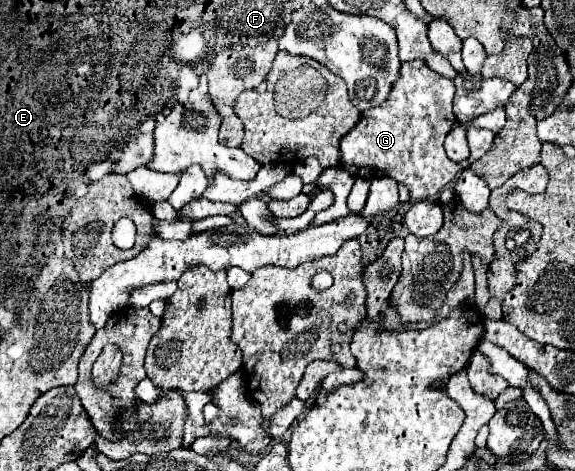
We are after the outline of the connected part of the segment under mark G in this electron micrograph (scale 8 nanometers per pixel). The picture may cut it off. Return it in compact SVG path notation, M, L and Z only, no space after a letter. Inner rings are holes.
M423 60L403 62L401 80L393 86L391 98L387 98L385 104L363 112L361 120L343 136L343 142L340 143L340 167L355 178L393 178L409 188L411 202L437 196L461 170L485 156L491 150L491 142L495 138L491 130L471 128L467 136L471 148L469 160L453 162L443 148L447 132L457 124L451 110L453 96L453 80L439 76Z

